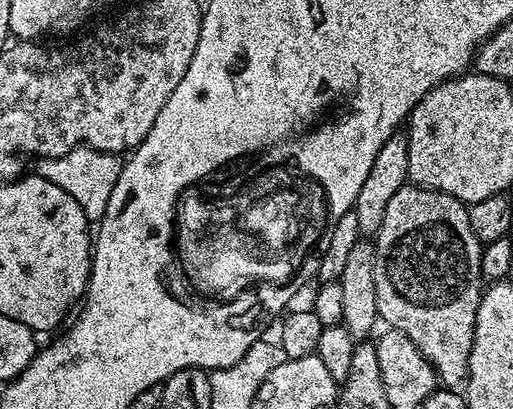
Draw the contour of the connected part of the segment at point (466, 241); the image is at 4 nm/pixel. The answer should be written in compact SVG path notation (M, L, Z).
M409 183L392 196L382 227L374 235L379 320L387 328L402 331L422 351L444 387L467 382L474 319L482 296L482 242L471 230L468 208L454 195Z

